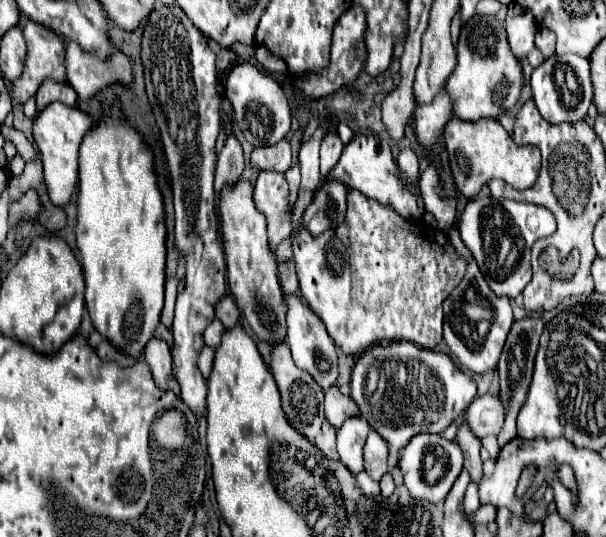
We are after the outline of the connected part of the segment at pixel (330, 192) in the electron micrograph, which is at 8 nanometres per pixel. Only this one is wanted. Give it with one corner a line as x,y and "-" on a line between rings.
337,180
321,182
313,192
311,204
305,208
301,216
301,224
313,236
317,236
325,230
333,230
335,226
339,226
345,218
345,208
345,186
341,186
341,182

